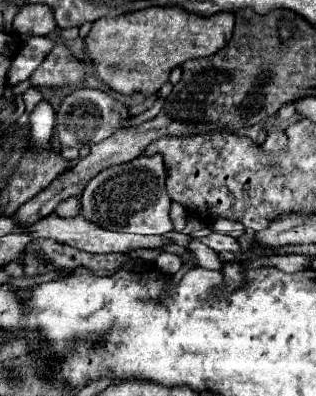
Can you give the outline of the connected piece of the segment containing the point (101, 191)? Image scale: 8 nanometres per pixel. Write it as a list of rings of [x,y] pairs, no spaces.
[[[143,155],[129,163],[103,169],[83,189],[81,207],[83,217],[107,231],[137,233],[137,235],[165,235],[173,231],[169,219],[169,195],[165,191],[165,165],[161,155]]]

